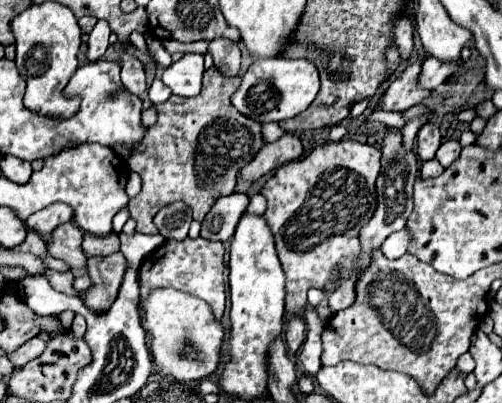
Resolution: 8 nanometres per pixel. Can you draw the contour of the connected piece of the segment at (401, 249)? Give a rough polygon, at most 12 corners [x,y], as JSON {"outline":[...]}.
{"outline":[[404,229],[391,234],[381,248],[388,259],[407,252],[410,233]]}

